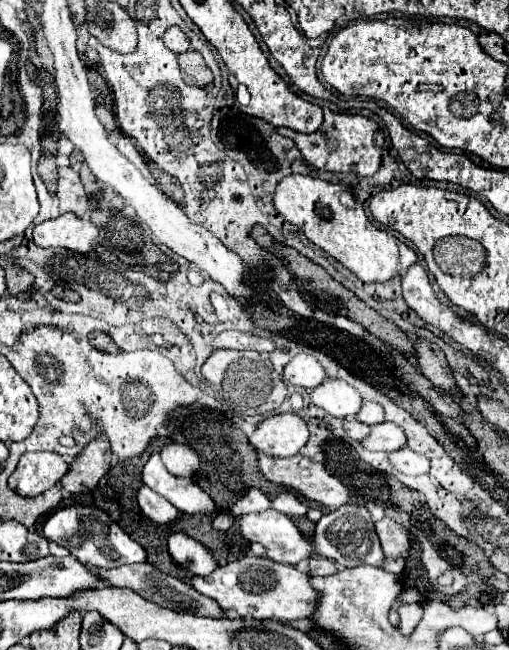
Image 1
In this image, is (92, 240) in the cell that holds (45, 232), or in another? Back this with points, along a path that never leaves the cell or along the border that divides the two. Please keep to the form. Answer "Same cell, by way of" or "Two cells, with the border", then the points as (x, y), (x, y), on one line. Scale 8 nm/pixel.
Same cell, by way of (57, 233)

